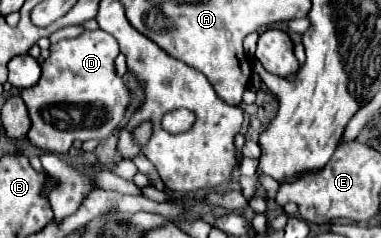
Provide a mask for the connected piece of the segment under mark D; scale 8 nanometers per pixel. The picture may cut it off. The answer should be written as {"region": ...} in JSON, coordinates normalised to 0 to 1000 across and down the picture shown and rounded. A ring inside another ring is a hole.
{"region":[[[265,122],[223,130],[202,164],[176,164],[176,172],[155,172],[155,181],[134,189],[134,239],[108,265],[113,315],[108,315],[102,357],[55,382],[55,416],[66,424],[76,483],[81,483],[81,508],[87,508],[81,550],[71,559],[71,584],[92,618],[118,626],[118,634],[176,643],[186,626],[192,592],[228,592],[228,584],[276,592],[281,576],[291,576],[291,559],[318,525],[328,466],[344,433],[344,374],[328,357],[328,340],[302,298],[302,239],[307,231],[312,231],[312,206],[291,197],[291,147],[270,139]],[[160,433],[181,441],[181,450],[207,450],[218,466],[213,525],[192,525],[192,508],[176,492],[176,466],[160,458]]]}

